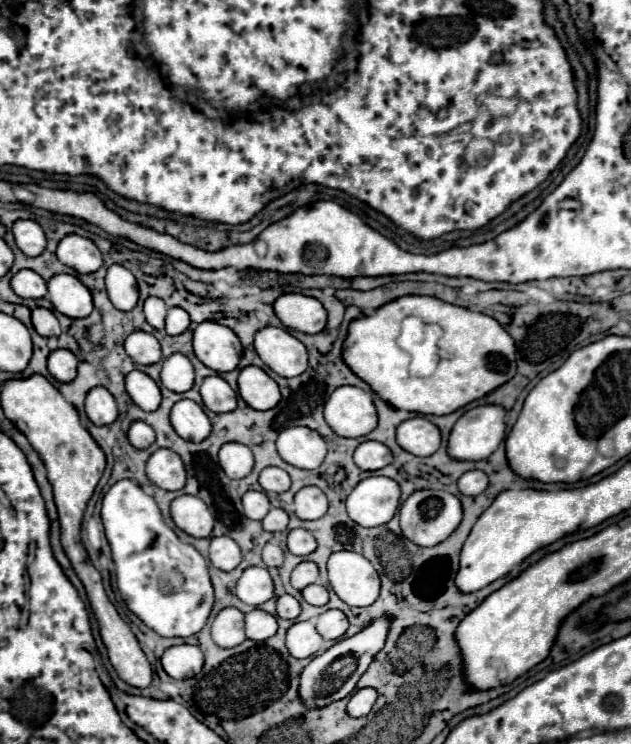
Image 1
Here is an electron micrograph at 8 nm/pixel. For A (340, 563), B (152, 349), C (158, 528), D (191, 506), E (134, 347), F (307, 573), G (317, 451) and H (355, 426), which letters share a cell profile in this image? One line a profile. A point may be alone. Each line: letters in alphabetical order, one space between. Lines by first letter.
A
B E
C
D
F
G
H

